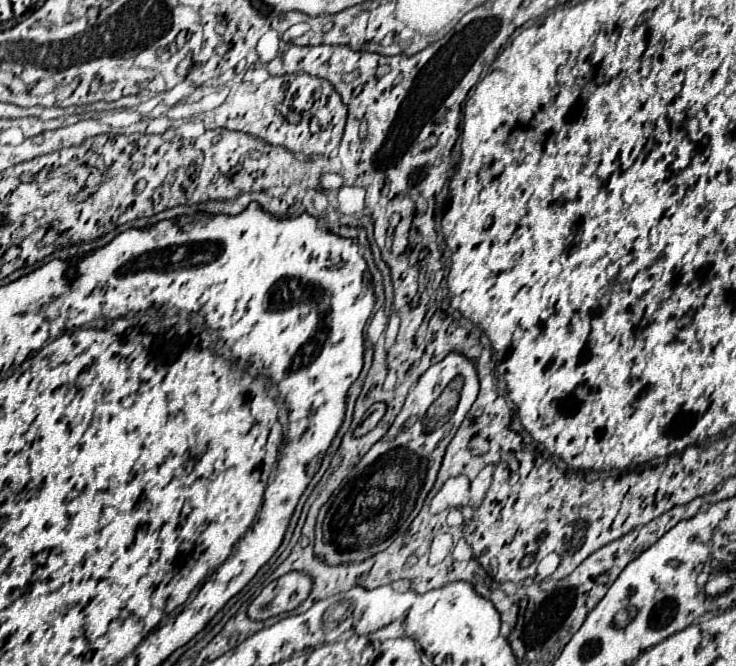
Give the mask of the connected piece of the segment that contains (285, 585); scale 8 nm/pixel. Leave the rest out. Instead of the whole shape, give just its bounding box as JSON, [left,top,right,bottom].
[248,572,312,620]

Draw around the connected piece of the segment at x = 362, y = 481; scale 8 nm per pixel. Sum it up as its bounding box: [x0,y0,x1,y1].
[314,354,480,566]

